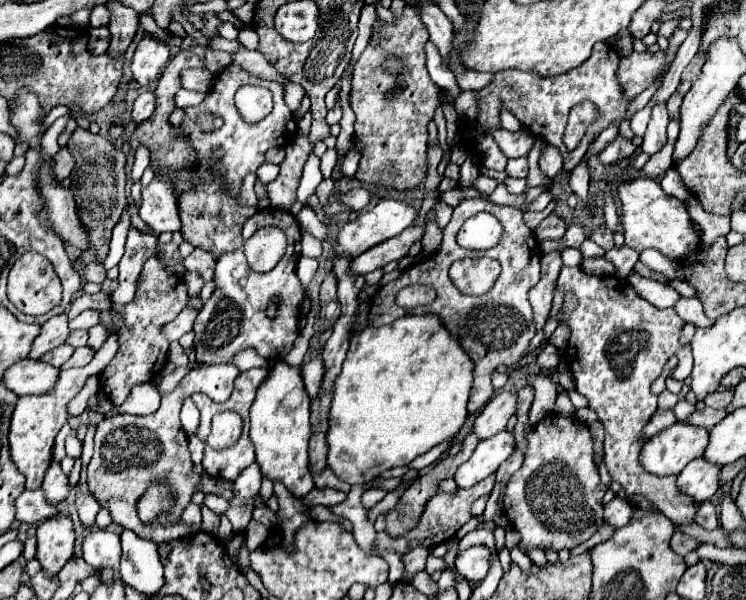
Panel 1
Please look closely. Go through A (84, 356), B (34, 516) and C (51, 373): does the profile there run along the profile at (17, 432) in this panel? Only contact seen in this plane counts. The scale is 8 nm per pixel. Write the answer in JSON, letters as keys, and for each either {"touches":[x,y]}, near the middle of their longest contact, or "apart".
{"A":{"touches":[80,366]},"B":{"touches":[32,489]},"C":{"touches":[44,392]}}

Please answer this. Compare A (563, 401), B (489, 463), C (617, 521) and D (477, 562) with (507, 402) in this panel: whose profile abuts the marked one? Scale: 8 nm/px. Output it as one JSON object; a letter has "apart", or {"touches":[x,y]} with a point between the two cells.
{"A":"apart","B":{"touches":[491,436]},"C":"apart","D":"apart"}

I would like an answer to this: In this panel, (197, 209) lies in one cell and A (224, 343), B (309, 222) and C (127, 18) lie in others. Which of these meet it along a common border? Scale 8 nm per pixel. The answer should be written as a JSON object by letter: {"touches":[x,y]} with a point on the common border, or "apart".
{"A":{"touches":[228,252]},"B":"apart","C":"apart"}

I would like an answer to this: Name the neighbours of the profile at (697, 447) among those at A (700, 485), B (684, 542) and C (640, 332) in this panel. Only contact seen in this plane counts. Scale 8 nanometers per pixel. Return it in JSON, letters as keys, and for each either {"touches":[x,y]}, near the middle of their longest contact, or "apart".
{"A":{"touches":[688,464]},"B":"apart","C":{"touches":[646,470]}}

